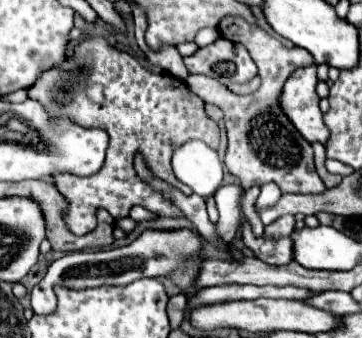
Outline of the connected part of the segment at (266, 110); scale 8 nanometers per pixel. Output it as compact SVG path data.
M227 16L219 22L219 32L223 38L231 42L243 44L249 52L253 62L259 68L261 86L257 92L249 96L235 96L225 90L223 84L215 82L215 78L207 76L189 76L185 82L187 86L203 100L223 110L225 114L225 128L227 128L227 154L225 154L225 168L239 178L243 190L249 190L255 184L275 182L283 192L299 192L299 194L317 194L325 190L323 180L319 178L315 164L313 164L313 148L311 144L295 130L289 122L285 112L281 110L279 98L283 92L283 84L299 66L313 64L311 54L303 48L287 48L277 38L269 36L255 24L249 24L243 18Z

